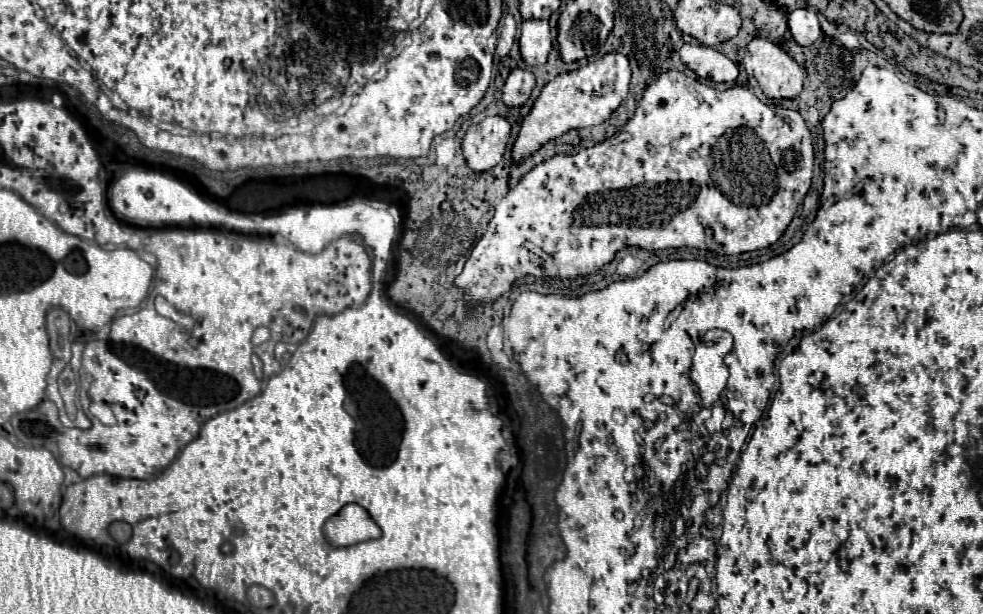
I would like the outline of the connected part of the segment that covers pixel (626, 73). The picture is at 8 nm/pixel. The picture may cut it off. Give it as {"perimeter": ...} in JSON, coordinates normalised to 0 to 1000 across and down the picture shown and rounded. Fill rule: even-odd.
{"perimeter":[[[620,85],[611,94],[599,98],[595,107],[587,114],[569,121],[550,147],[540,182],[534,189],[530,202],[530,215],[522,235],[522,257],[526,264],[534,261],[556,228],[567,225],[581,208],[599,208],[611,202],[630,176],[630,169],[640,150],[640,134],[642,134],[640,94],[630,85]],[[620,134],[626,134],[626,147],[615,153],[615,137]]]}

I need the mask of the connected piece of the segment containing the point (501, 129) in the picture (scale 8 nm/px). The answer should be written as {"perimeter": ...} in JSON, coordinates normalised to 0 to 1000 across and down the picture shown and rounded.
{"perimeter":[[[499,189],[481,202],[471,225],[471,254],[481,280],[495,280],[512,257],[520,221],[520,202],[512,189]]]}

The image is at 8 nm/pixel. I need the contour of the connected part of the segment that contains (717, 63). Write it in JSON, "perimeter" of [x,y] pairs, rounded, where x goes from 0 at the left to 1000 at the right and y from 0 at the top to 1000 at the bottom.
{"perimeter":[[[697,72],[693,81],[695,104],[705,114],[713,130],[746,134],[750,130],[750,107],[727,78],[715,72]]]}

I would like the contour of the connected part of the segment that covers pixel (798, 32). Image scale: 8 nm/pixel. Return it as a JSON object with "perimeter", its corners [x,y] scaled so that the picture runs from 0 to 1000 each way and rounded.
{"perimeter":[[[825,10],[807,16],[803,23],[803,49],[813,75],[825,75],[835,59],[831,16]]]}

